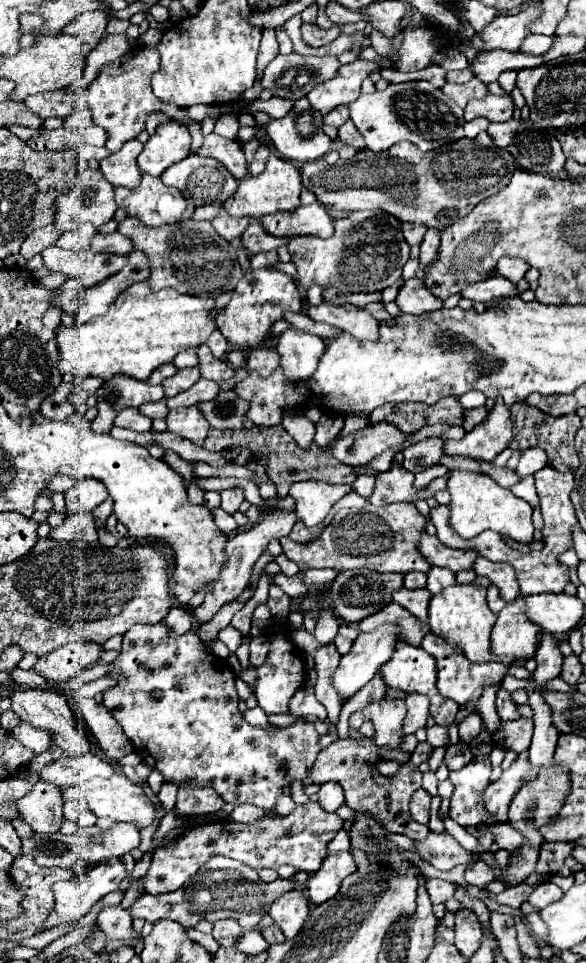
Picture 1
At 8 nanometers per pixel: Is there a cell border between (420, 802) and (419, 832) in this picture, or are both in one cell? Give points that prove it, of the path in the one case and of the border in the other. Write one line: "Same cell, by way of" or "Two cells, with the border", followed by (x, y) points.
Two cells, with the border (421, 788), (414, 791), (409, 802), (409, 812), (415, 822), (428, 826)

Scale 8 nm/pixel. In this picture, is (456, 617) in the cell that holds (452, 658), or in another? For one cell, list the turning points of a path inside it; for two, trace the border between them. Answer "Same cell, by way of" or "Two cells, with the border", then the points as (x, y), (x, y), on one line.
Two cells, with the border (431, 632), (434, 635), (438, 635), (439, 638), (447, 639), (447, 642), (452, 642), (462, 650), (466, 659), (469, 659), (472, 663), (479, 664)

